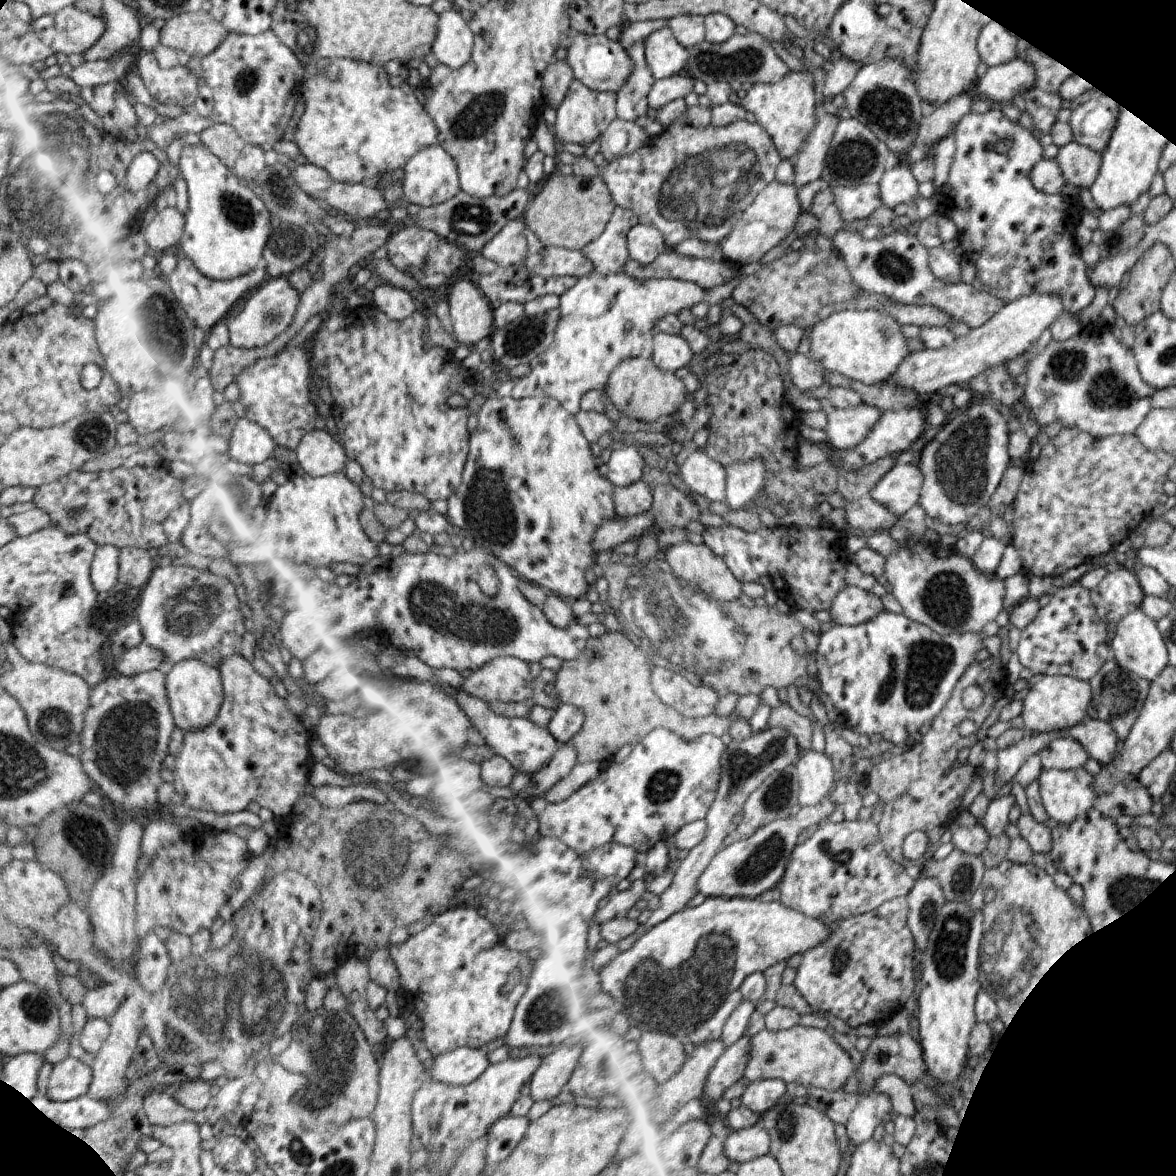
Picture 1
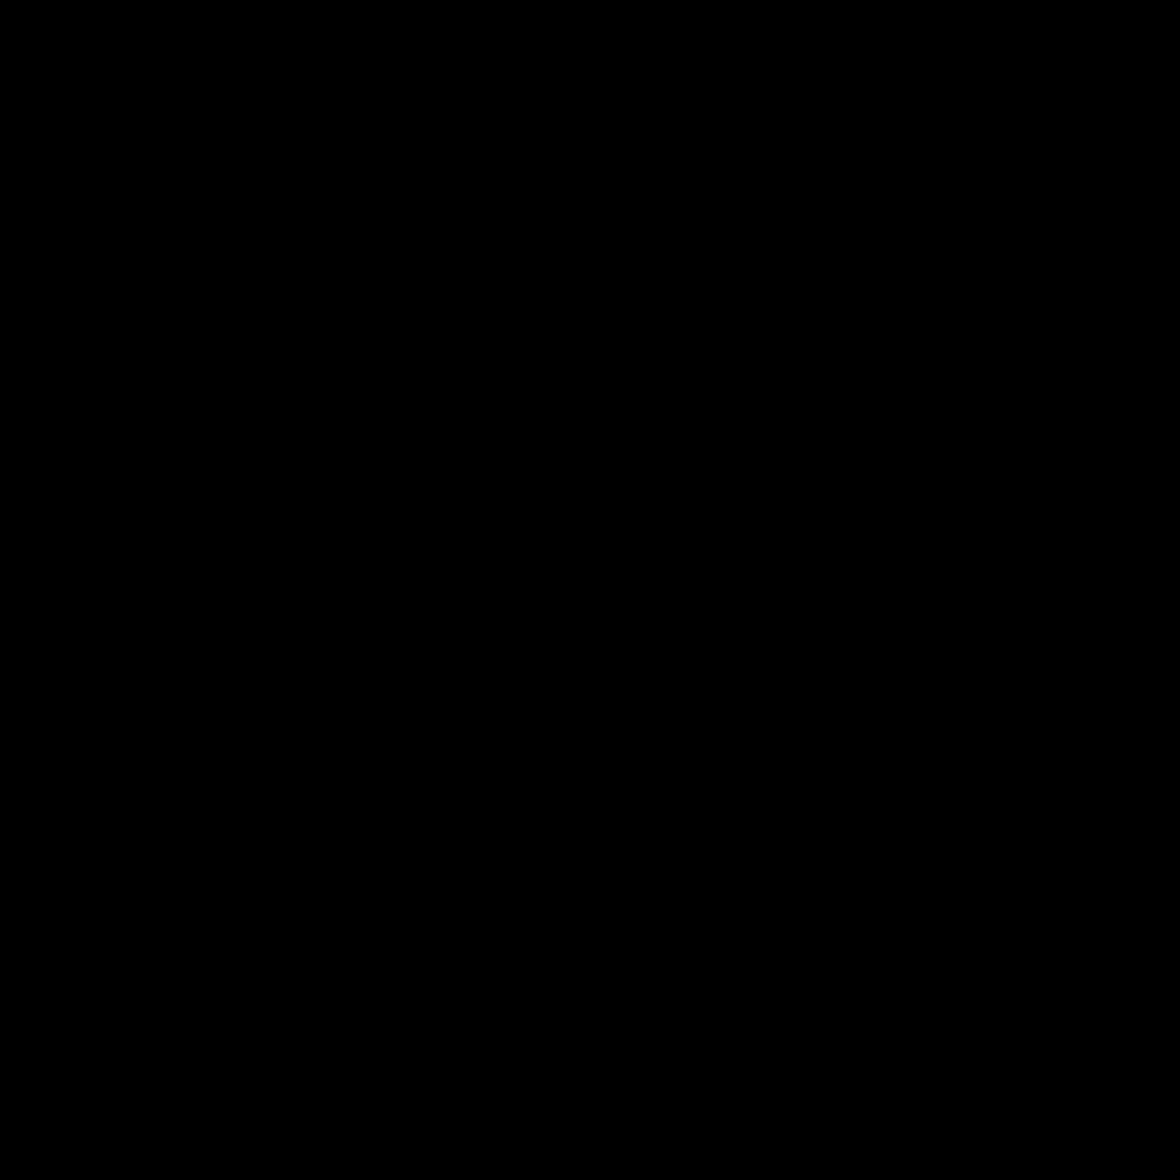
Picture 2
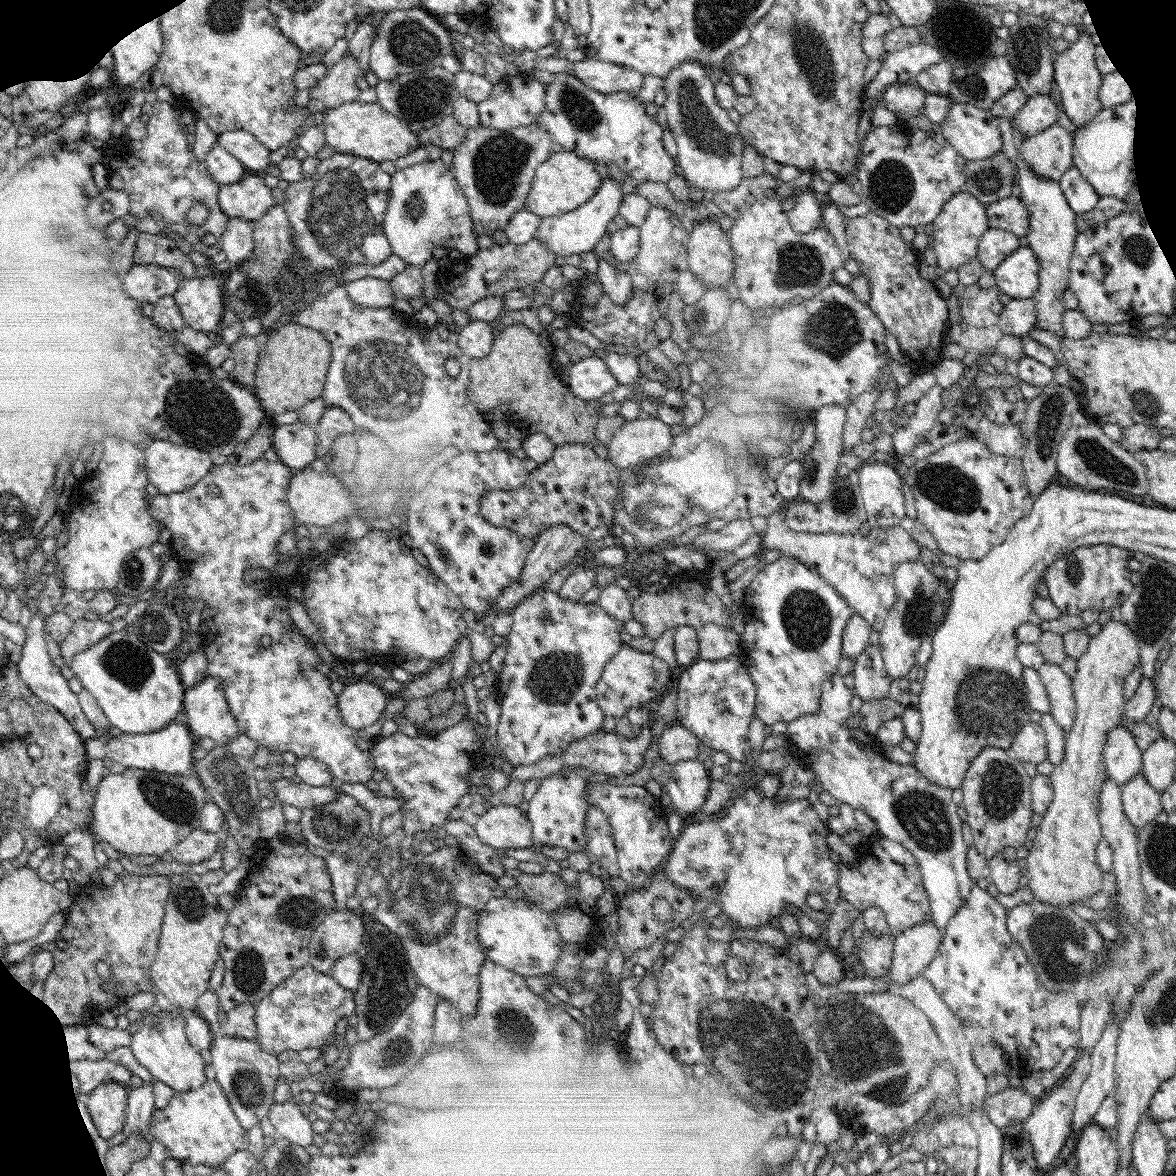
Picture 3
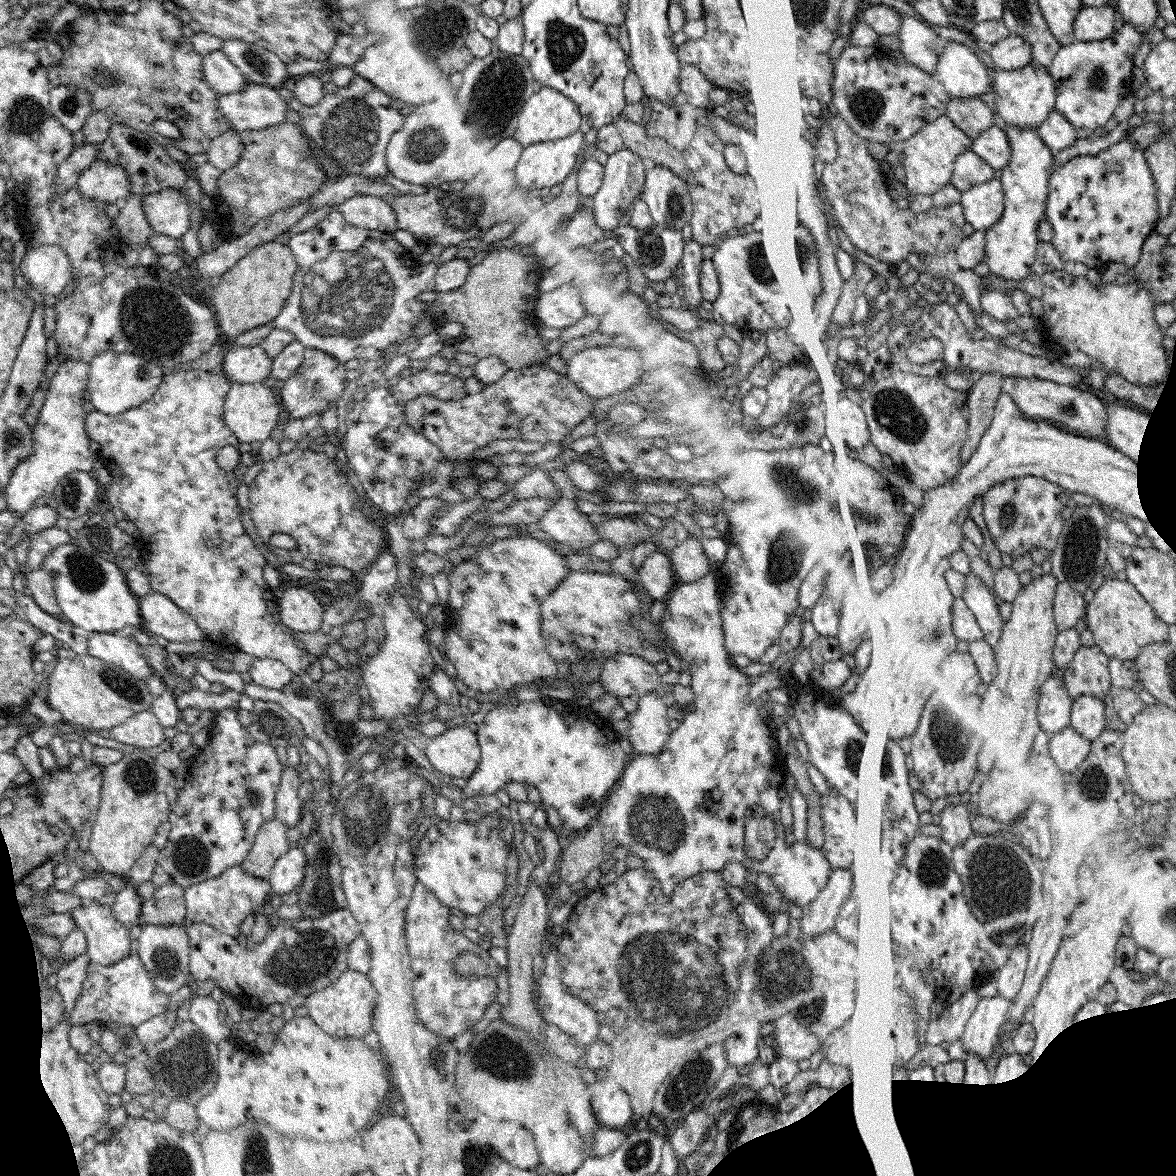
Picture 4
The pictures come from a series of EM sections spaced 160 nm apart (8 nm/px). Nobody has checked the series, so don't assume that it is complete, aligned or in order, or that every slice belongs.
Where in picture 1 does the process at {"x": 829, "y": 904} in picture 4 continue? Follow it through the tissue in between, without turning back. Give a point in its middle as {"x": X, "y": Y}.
{"x": 464, "y": 1065}

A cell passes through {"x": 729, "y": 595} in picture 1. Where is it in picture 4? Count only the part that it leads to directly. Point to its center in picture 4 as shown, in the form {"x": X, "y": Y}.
{"x": 599, "y": 373}

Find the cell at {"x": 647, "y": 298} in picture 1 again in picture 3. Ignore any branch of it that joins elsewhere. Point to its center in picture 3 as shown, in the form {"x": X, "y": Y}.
{"x": 445, "y": 417}

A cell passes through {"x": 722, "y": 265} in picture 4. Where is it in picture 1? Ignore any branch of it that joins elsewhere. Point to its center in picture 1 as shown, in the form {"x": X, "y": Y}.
{"x": 888, "y": 678}

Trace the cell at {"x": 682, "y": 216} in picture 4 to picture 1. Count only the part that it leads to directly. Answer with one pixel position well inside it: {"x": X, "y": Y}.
{"x": 897, "y": 492}

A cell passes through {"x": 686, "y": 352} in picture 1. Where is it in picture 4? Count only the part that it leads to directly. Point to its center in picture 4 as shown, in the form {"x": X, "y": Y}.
{"x": 450, "y": 276}

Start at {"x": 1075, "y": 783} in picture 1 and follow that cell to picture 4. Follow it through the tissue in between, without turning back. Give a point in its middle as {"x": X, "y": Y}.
{"x": 982, "y": 205}

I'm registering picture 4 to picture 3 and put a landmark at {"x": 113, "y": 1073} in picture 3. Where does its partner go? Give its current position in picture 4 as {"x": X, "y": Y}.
{"x": 38, "y": 928}

